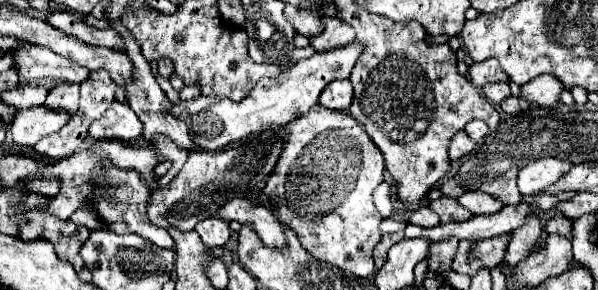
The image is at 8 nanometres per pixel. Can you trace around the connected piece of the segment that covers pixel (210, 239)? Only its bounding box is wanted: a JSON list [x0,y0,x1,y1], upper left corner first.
[194,216,230,246]

